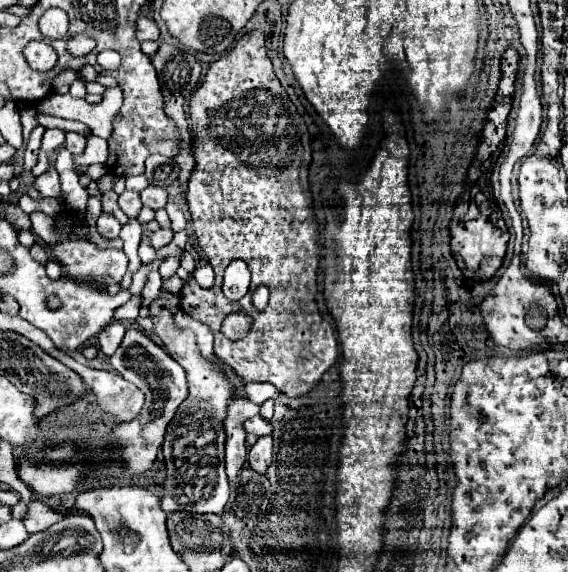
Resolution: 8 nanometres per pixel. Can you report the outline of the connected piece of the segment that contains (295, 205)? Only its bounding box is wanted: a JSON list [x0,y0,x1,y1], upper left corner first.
[181,30,337,396]

